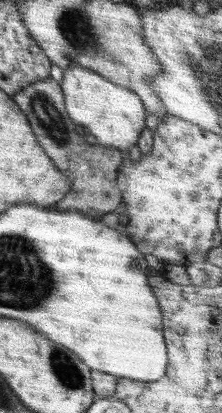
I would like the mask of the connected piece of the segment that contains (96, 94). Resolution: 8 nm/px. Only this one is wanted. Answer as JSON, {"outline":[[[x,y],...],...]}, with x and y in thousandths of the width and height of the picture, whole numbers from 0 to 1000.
{"outline":[[[320,160],[288,169],[270,213],[324,298],[369,303],[383,317],[432,332],[450,351],[527,363],[586,363],[617,351],[635,317],[658,312],[662,278],[640,240],[608,223],[572,220],[414,167],[365,160]]]}

